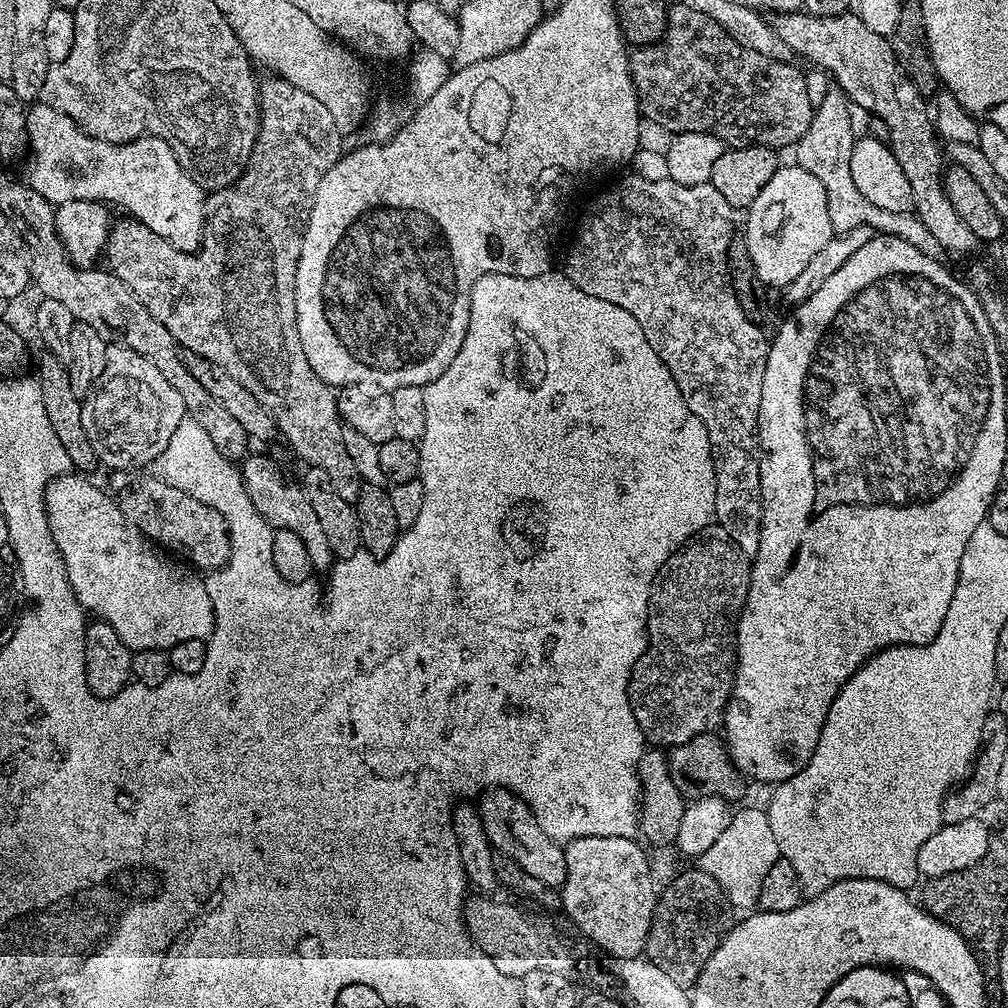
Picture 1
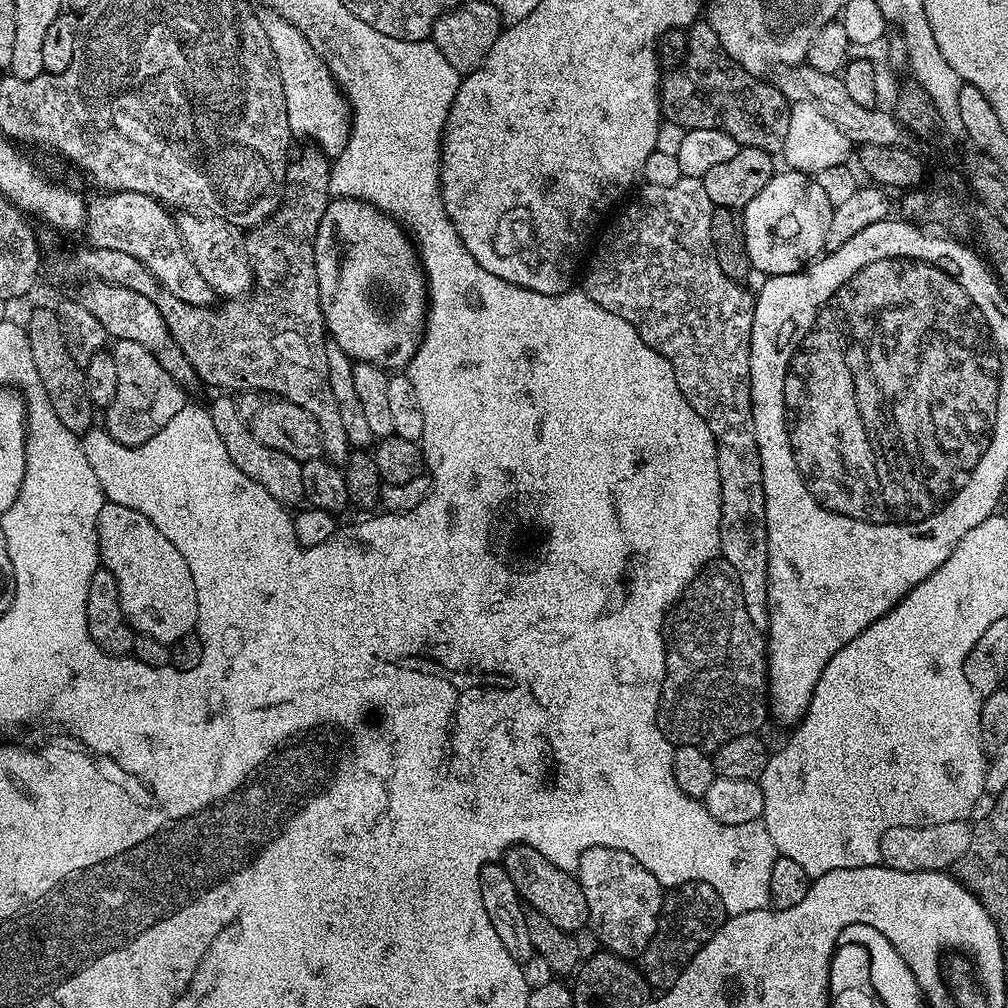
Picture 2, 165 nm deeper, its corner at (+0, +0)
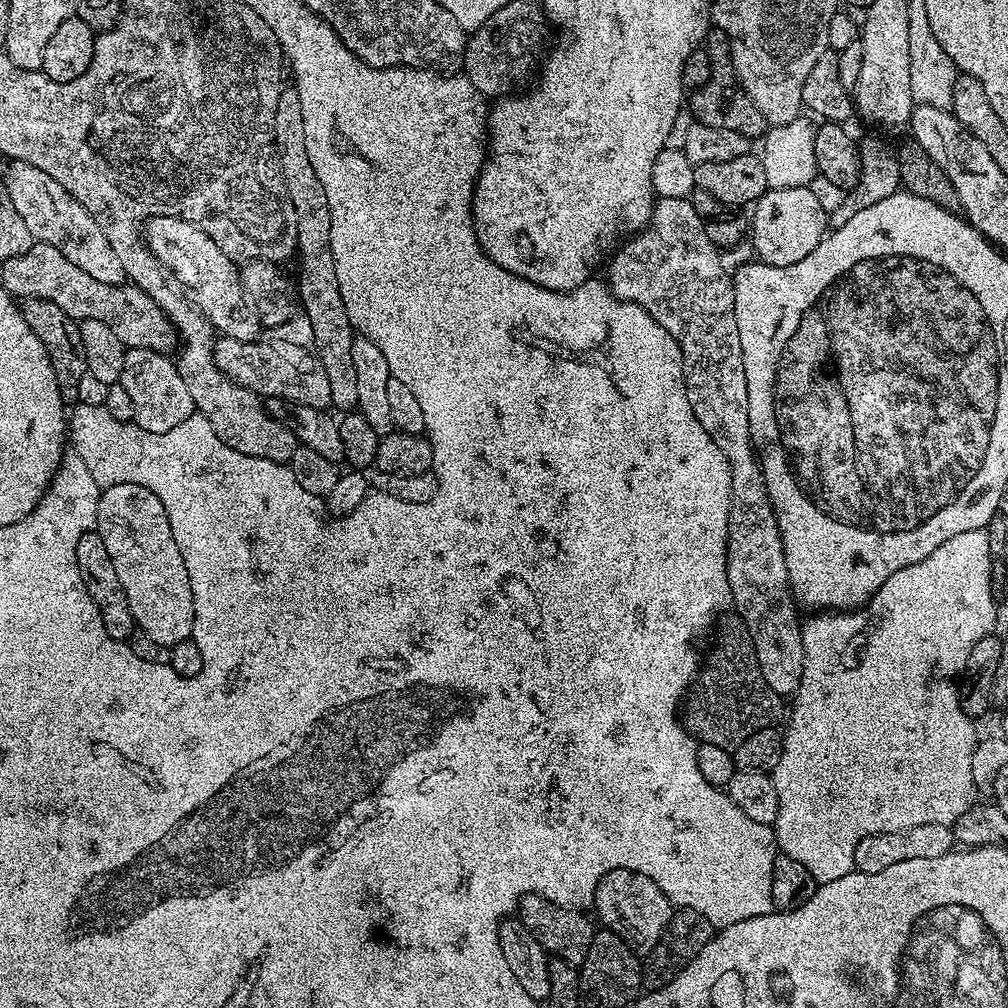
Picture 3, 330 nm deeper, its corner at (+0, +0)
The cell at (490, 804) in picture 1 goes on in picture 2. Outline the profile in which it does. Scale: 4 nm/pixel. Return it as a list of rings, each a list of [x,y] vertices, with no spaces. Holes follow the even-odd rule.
[[[515,844],[508,849],[502,857],[502,863],[506,874],[510,874],[510,882],[514,882],[521,901],[528,908],[538,910],[538,914],[550,918],[554,926],[573,934],[579,933],[579,928],[589,927],[586,894],[573,873],[554,866],[528,844]]]

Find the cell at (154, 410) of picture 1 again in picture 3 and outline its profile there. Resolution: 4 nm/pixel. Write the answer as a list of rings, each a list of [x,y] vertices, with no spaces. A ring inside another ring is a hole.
[[[130,348],[125,351],[122,362],[119,385],[124,387],[130,396],[133,421],[150,434],[174,430],[174,426],[186,422],[186,418],[194,415],[190,390],[186,390],[186,382],[182,382],[182,374],[177,370],[175,363],[168,359],[163,352]]]

